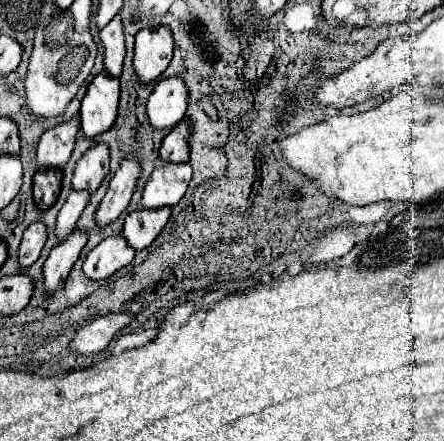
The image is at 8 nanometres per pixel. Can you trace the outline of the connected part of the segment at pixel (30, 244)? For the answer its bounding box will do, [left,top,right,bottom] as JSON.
[17,224,47,268]

